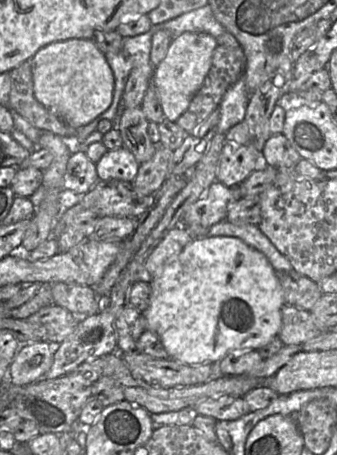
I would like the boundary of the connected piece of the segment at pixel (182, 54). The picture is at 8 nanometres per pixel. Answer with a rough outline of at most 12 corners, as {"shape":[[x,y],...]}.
{"shape":[[185,32],[152,75],[165,118],[188,109],[217,40]]}

